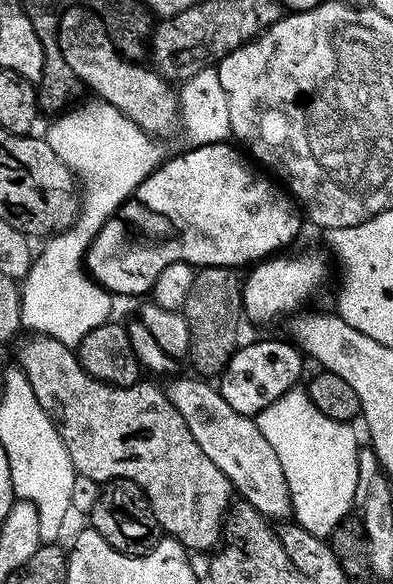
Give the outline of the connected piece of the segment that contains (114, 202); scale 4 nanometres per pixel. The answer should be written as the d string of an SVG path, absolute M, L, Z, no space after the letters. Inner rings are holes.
M90 98L86 104L78 103L76 106L70 107L68 110L62 111L60 115L56 117L57 120L49 128L49 133L44 133L43 138L51 146L51 150L55 150L55 154L64 162L71 171L73 171L74 176L77 177L79 181L80 196L79 196L79 207L77 210L77 220L74 222L73 227L67 229L65 232L58 232L56 236L48 237L44 241L45 249L42 252L38 251L36 253L33 264L29 268L29 273L25 276L24 280L20 281L19 287L21 290L21 326L22 329L28 330L33 334L40 334L42 336L50 336L55 338L59 342L68 344L70 346L76 346L81 339L87 334L91 334L91 330L95 330L95 326L106 323L110 319L109 316L113 312L113 303L115 303L114 297L111 293L104 288L103 285L97 283L92 276L89 275L88 271L83 267L83 261L85 258L85 253L89 251L89 243L97 237L101 227L110 220L111 217L117 215L117 209L125 203L126 200L132 196L134 190L143 183L151 173L157 169L160 164L163 163L163 155L161 156L161 148L156 139L150 136L148 133L144 132L139 125L129 117L125 117L115 106L108 104L103 99Z

